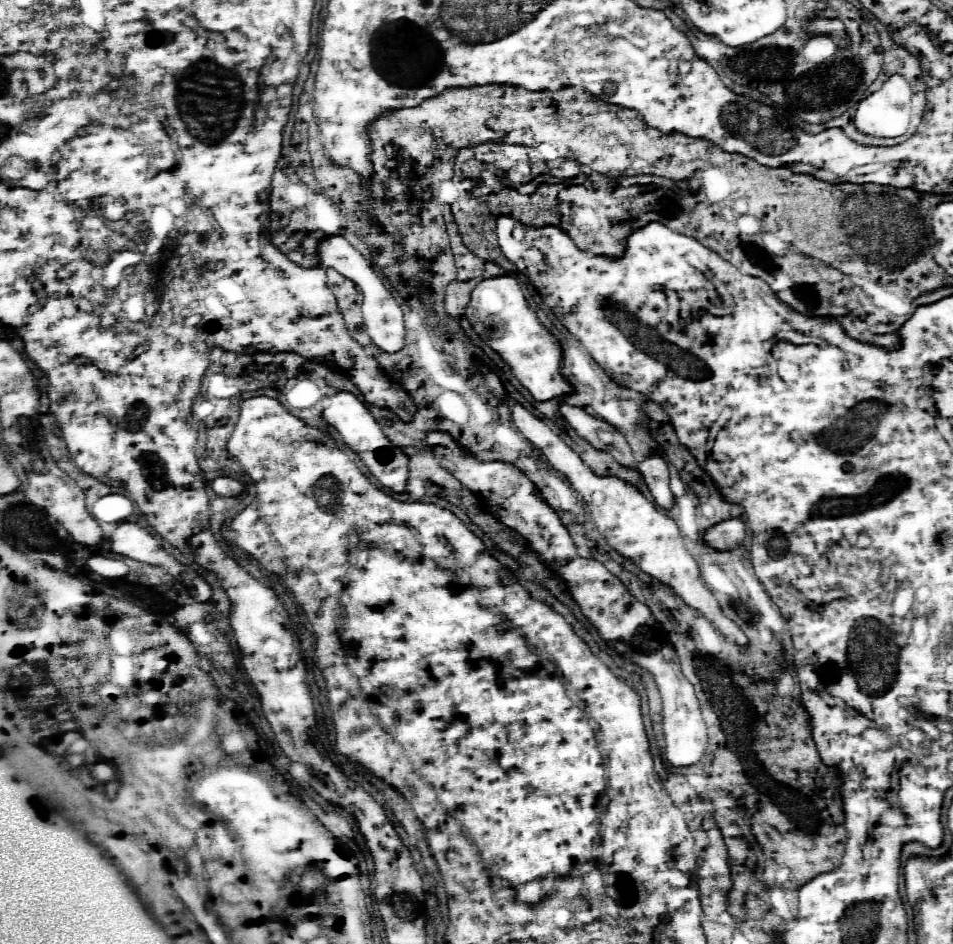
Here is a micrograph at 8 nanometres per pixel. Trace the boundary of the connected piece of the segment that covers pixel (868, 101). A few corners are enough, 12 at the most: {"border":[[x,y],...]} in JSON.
{"border":[[891,75],[858,103],[857,129],[903,135],[911,119],[905,77]]}

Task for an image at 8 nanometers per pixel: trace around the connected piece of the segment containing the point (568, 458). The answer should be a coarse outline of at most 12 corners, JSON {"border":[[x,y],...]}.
{"border":[[523,405],[513,421],[589,505],[615,551],[747,643],[679,527],[633,485],[597,477]]}

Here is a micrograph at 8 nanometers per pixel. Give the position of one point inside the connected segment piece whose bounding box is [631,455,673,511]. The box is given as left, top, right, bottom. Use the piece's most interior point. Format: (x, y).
(654, 471)

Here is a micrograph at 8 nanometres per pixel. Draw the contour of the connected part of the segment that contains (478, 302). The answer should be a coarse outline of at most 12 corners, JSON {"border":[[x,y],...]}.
{"border":[[515,277],[481,281],[475,333],[535,401],[573,387]]}

